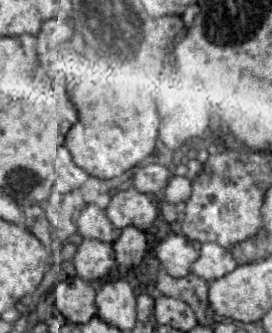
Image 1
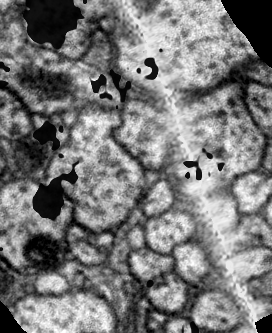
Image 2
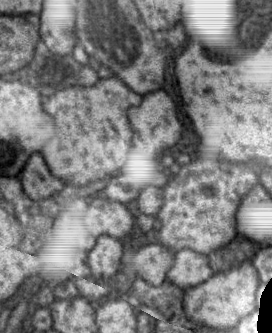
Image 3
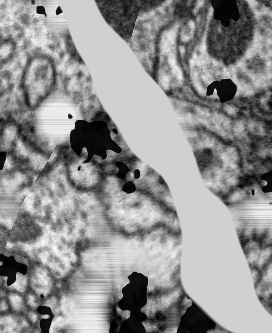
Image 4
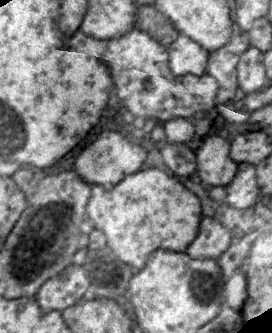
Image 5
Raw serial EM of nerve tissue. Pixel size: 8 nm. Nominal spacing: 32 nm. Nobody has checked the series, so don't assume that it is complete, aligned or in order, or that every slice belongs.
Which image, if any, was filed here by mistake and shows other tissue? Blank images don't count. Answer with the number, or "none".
4

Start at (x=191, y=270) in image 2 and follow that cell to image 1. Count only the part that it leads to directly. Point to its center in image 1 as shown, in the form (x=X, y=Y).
(x=129, y=250)

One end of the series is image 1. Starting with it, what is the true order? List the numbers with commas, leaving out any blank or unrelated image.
1, 5, 3, 2

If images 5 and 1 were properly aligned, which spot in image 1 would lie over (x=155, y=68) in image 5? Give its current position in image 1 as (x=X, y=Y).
(x=217, y=228)

